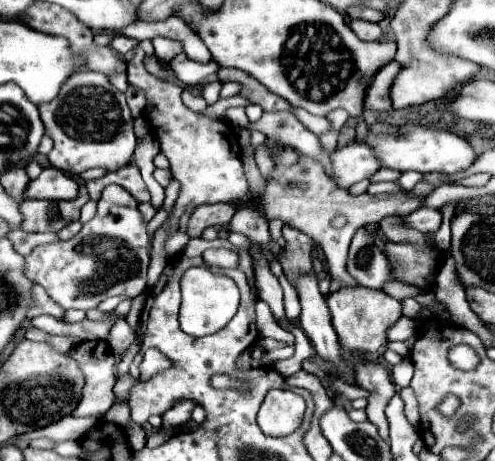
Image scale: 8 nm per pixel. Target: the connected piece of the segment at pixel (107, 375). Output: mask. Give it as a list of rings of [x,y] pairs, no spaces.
[[[87,340],[69,350],[69,356],[77,360],[83,376],[83,398],[73,410],[73,416],[93,416],[101,420],[113,406],[113,384],[117,358],[105,340]]]

